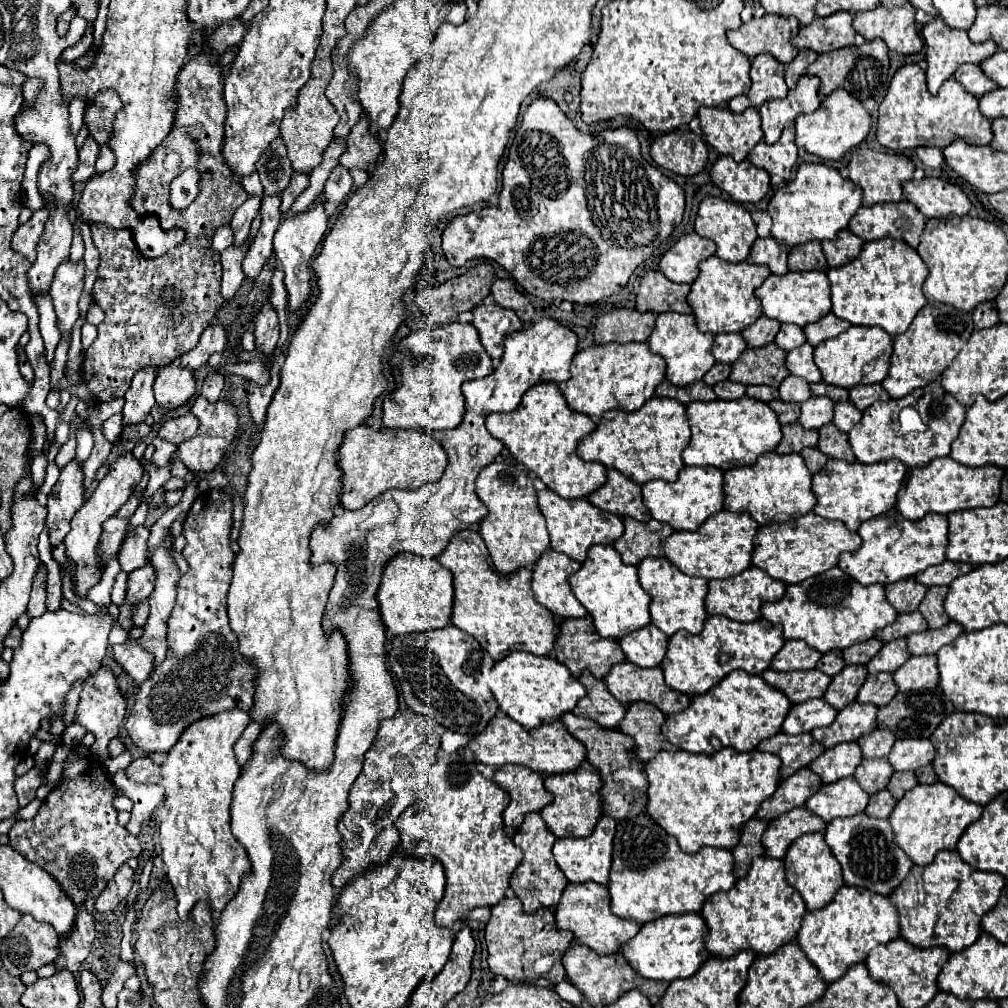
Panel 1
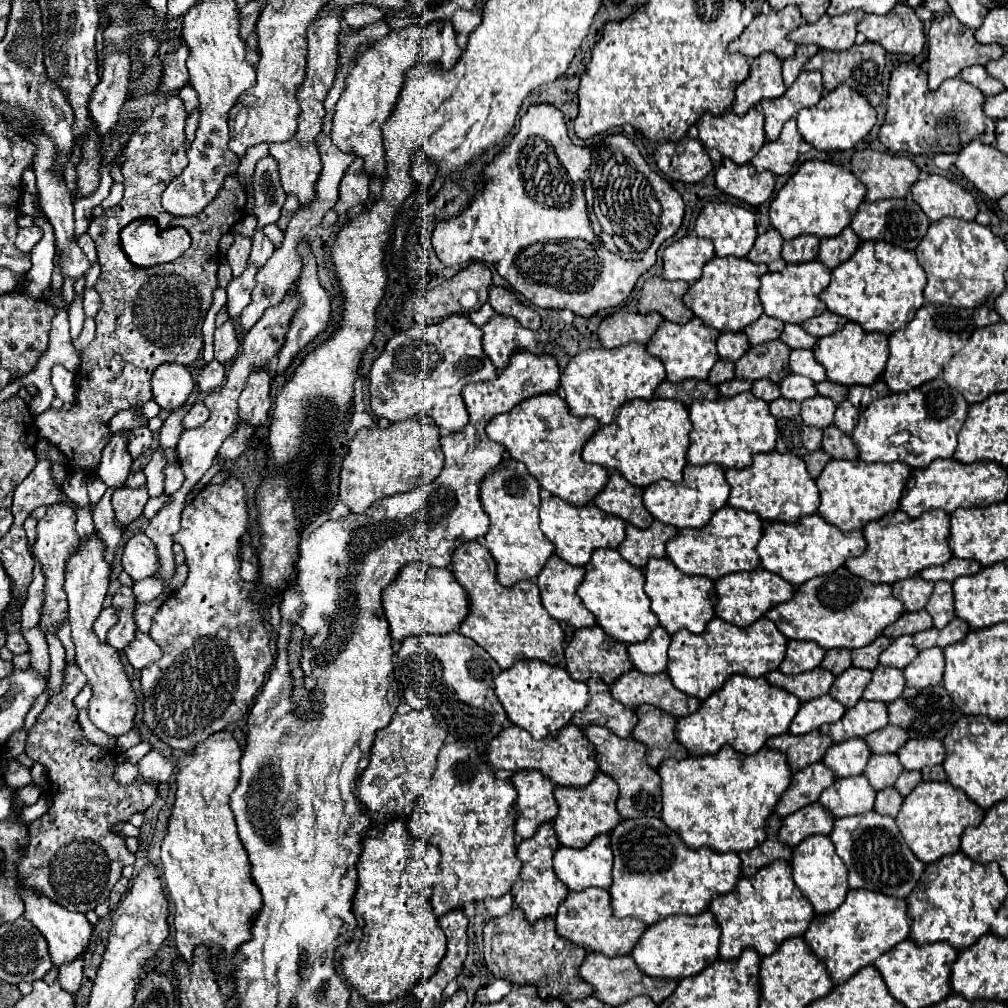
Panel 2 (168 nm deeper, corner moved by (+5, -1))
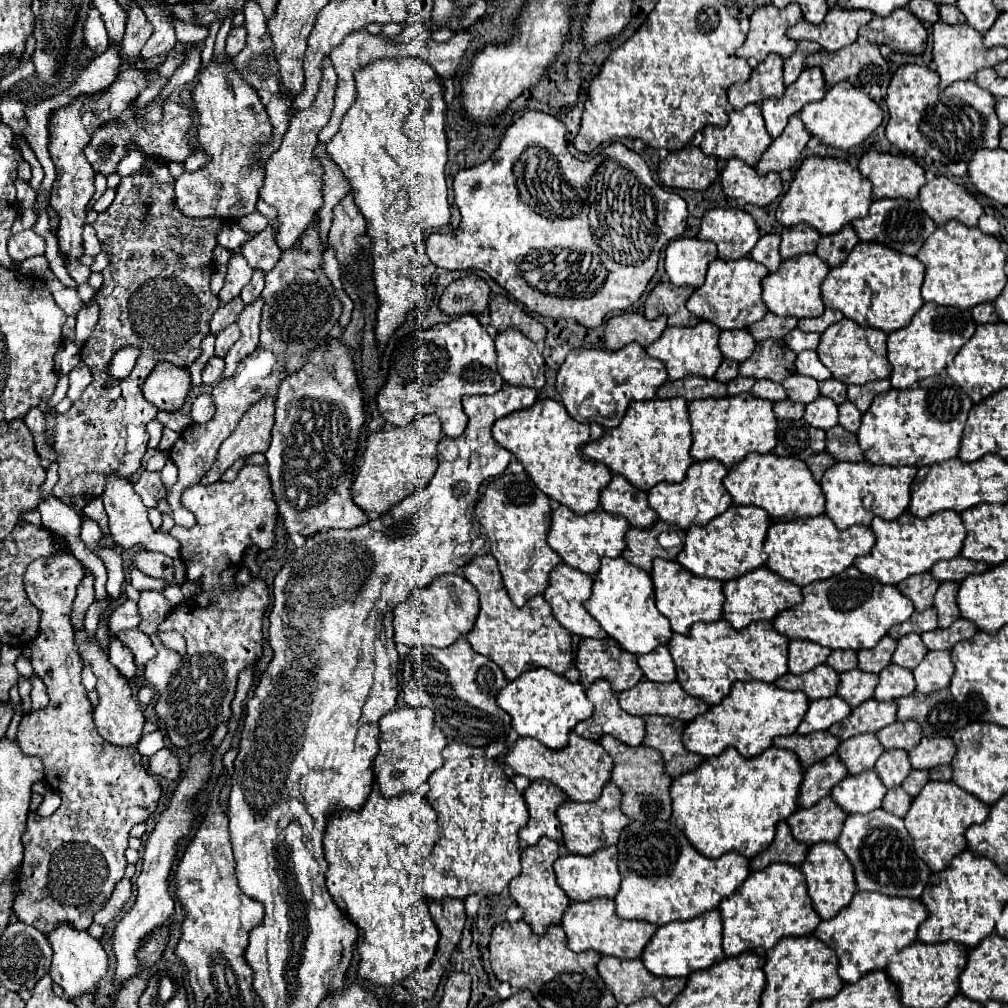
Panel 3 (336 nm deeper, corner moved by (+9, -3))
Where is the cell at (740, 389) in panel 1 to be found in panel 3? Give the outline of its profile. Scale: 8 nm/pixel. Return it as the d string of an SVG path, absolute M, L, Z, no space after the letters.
M738 375L736 379L732 379L732 381L728 383L728 395L740 395L740 393L744 393L744 391L750 391L754 383L756 383L754 379L746 379L746 377L740 377L740 375Z

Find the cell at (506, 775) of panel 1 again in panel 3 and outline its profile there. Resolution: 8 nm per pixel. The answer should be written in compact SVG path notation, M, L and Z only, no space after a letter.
M532 781L532 785L524 791L524 799L530 809L530 823L520 831L520 839L534 845L546 835L556 843L562 843L562 831L556 817L556 809L566 801L562 789L548 781Z

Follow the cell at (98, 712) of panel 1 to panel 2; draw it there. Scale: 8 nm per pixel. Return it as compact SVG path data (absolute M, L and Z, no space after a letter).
M96 531L88 539L82 539L80 547L76 547L76 555L68 559L64 591L68 595L68 617L72 625L72 641L76 645L76 663L92 687L88 717L106 735L120 737L134 727L136 695L130 687L130 681L126 677L118 651L106 643L100 643L92 631L92 625L102 611L102 603L108 591L108 579L110 579L110 565L104 559L104 555L106 555L106 545Z

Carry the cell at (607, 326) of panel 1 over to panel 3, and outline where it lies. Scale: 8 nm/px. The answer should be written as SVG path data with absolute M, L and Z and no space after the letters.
M622 313L608 321L604 341L606 341L606 347L612 351L622 349L624 345L628 345L632 341L640 343L642 347L648 347L662 335L664 329L666 329L664 315L660 315L654 321L648 321L640 313Z

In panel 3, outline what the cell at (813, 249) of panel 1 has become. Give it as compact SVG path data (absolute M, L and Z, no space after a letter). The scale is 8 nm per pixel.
M800 223L796 227L786 227L782 231L780 255L782 255L782 259L790 259L794 255L814 253L818 239L820 239L820 233L804 223Z

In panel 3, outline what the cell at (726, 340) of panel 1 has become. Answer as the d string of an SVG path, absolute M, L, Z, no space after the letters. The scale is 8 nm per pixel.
M732 329L720 333L720 351L726 359L734 361L746 361L756 347L754 337L748 333L748 329Z

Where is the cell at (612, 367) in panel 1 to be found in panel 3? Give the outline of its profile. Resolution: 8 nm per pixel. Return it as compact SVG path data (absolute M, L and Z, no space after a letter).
M638 343L618 351L610 349L574 349L558 371L556 389L570 417L582 423L600 423L604 429L620 425L632 401L654 399L656 391L668 381L666 365L646 353Z

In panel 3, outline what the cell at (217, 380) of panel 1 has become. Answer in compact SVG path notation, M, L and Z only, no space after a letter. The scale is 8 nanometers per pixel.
M214 355L214 357L206 363L206 367L204 367L204 371L202 371L202 381L204 381L204 385L214 385L214 383L220 379L222 371L224 371L224 361Z

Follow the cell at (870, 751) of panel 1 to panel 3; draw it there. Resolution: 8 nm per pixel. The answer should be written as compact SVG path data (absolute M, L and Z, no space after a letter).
M896 721L884 729L880 729L878 739L882 741L884 749L906 749L910 751L922 739L922 729L916 721Z

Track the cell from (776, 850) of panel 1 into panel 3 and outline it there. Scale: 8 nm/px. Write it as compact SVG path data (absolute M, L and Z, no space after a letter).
M830 797L820 799L810 809L798 809L794 815L788 817L788 825L792 829L794 839L814 845L820 841L836 841L848 813L840 809Z

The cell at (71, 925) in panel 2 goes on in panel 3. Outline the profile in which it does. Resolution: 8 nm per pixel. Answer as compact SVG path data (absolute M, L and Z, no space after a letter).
M60 925L48 935L48 941L54 949L54 959L50 967L50 977L64 989L66 999L76 999L82 995L96 995L100 979L108 973L108 955L100 941L90 937L86 931L76 931L70 925Z

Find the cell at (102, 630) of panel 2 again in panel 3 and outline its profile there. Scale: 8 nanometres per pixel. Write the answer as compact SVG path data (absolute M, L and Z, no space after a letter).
M126 599L112 611L108 629L110 629L110 633L118 633L118 631L124 631L124 629L138 627L140 621L142 621L142 617L138 613L138 605L134 601Z

